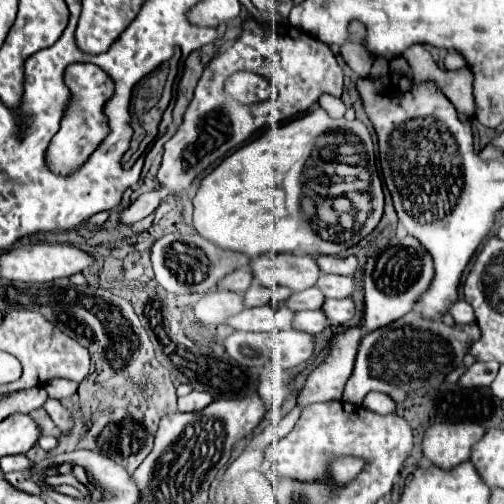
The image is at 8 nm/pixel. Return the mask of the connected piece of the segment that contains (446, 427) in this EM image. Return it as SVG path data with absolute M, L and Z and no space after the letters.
M440 422L424 432L422 452L426 460L444 470L454 468L470 458L470 448L484 436L484 428L472 422Z

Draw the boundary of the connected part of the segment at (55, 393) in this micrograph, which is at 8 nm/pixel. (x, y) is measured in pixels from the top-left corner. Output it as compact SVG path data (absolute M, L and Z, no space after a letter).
M54 378L54 380L50 380L44 388L46 388L46 392L48 392L50 398L62 400L62 398L70 398L72 394L76 394L78 384L76 384L76 382L70 382L70 380L66 380L66 378Z

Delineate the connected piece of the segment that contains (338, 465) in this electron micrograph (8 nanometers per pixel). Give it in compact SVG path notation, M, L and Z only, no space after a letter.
M338 458L330 466L330 476L336 484L346 484L362 470L362 466L364 466L364 460L360 458Z

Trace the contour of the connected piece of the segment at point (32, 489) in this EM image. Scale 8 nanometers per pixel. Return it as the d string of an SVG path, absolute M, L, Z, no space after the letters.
M10 472L10 474L6 474L6 478L8 478L8 482L10 482L12 486L16 486L16 488L20 488L20 490L24 490L24 492L40 494L40 488L38 488L36 484L32 484L32 480L28 480L28 476L22 474L22 472Z

